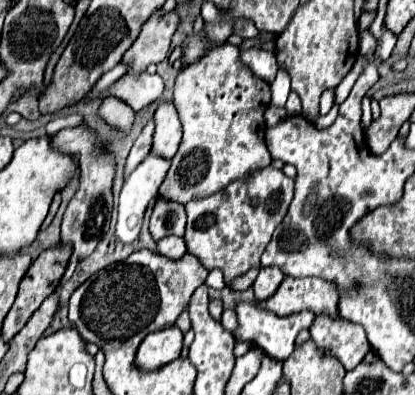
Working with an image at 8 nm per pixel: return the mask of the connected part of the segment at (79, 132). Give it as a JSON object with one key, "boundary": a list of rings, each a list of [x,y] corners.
{"boundary":[[[75,127],[75,129],[63,129],[57,135],[53,135],[51,139],[51,147],[55,151],[61,153],[77,153],[81,155],[83,161],[83,175],[81,175],[81,183],[79,189],[73,197],[73,201],[69,203],[65,215],[63,215],[63,225],[61,225],[61,243],[63,245],[71,245],[73,253],[69,257],[67,269],[61,277],[61,283],[57,287],[57,291],[61,291],[63,283],[67,283],[67,279],[73,275],[77,263],[81,259],[85,259],[89,253],[93,253],[93,249],[97,247],[97,243],[101,241],[101,237],[107,233],[109,229],[109,219],[111,219],[111,207],[113,207],[113,195],[111,195],[111,183],[113,183],[113,159],[103,155],[99,151],[99,143],[95,141],[95,135],[91,131],[87,131],[85,127]]]}

